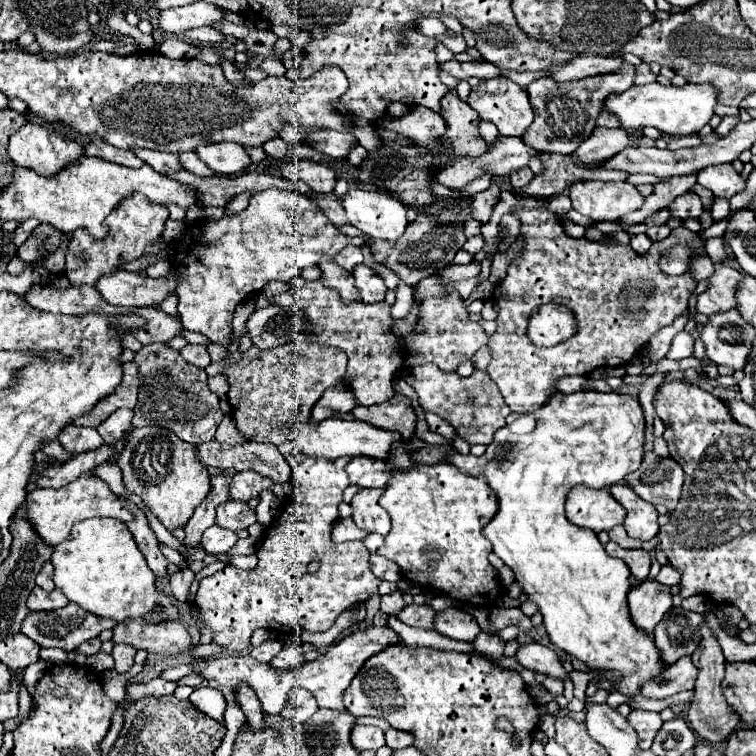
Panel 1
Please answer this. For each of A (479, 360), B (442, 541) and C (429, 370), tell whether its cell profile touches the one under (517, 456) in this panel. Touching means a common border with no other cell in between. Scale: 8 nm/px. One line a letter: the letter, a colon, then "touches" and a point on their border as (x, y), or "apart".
A: apart
B: touches (492, 491)
C: touches (499, 429)

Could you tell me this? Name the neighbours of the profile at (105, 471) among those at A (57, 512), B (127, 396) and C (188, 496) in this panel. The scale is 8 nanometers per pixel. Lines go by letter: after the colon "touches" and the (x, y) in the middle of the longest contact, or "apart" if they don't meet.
A: touches (106, 483)
B: apart
C: touches (122, 477)

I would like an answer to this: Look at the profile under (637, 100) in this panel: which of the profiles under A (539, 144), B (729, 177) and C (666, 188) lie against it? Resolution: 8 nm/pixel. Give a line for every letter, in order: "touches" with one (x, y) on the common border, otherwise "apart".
A: touches (616, 94)
B: apart
C: apart

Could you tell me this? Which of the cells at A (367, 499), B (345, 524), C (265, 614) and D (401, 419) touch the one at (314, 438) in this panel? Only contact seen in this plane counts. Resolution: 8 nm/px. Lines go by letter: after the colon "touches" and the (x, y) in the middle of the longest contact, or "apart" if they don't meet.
A: apart
B: apart
C: touches (314, 455)
D: touches (382, 428)

